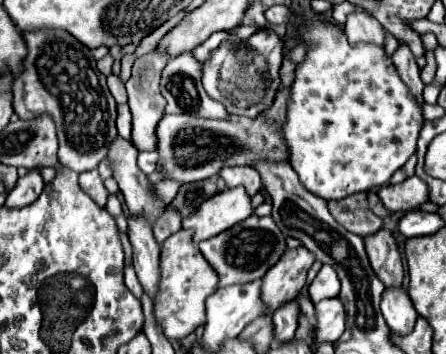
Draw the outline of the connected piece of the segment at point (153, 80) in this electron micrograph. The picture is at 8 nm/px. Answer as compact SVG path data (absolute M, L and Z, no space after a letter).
M152 50L146 56L138 58L132 66L132 76L126 82L128 88L128 106L132 112L132 144L136 150L156 150L156 126L164 116L164 98L160 94L160 70L168 62L168 52Z

